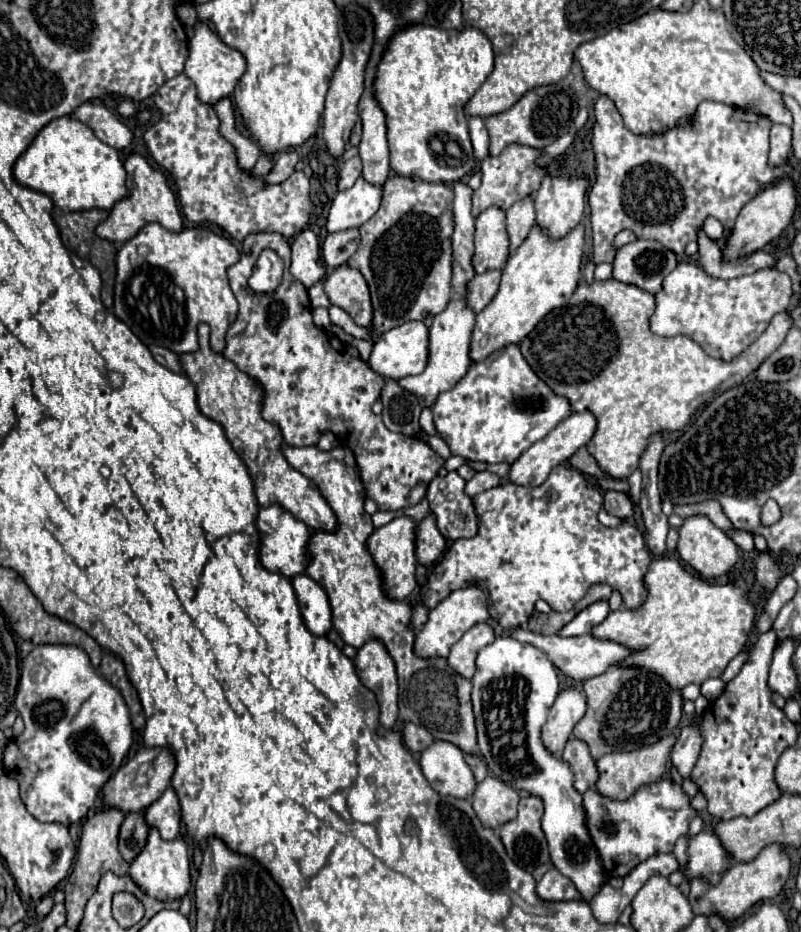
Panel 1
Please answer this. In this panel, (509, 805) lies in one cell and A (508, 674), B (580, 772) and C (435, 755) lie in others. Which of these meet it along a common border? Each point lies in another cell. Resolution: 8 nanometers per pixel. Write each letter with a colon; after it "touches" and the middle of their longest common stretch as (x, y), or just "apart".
A: touches (505, 781)
B: apart
C: touches (473, 791)

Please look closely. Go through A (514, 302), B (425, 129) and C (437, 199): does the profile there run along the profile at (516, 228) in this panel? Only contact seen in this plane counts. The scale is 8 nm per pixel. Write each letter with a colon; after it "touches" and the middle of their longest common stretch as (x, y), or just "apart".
A: touches (523, 241)
B: apart
C: apart

